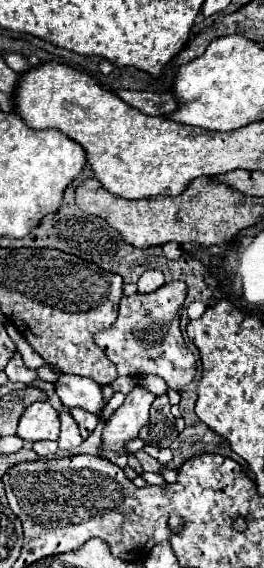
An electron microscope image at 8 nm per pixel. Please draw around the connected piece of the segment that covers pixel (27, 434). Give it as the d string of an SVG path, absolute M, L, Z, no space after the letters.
M48 401L28 405L20 417L18 431L16 431L20 439L30 443L42 439L56 441L58 433L60 433L60 417L58 411Z

